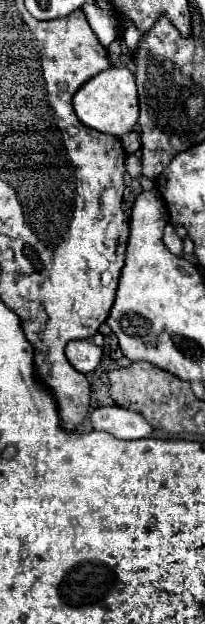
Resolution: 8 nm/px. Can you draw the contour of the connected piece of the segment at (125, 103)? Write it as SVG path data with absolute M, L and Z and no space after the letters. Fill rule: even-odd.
M108 68L88 82L80 86L74 94L74 110L80 122L88 128L94 128L102 134L112 134L116 138L134 130L138 122L138 94L136 94L136 78L128 68Z

